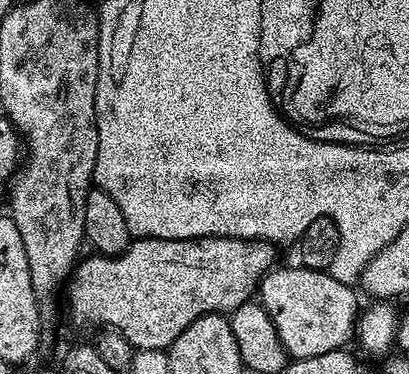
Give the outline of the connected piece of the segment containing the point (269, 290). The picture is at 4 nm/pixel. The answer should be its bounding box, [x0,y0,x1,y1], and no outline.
[257,265,361,358]

